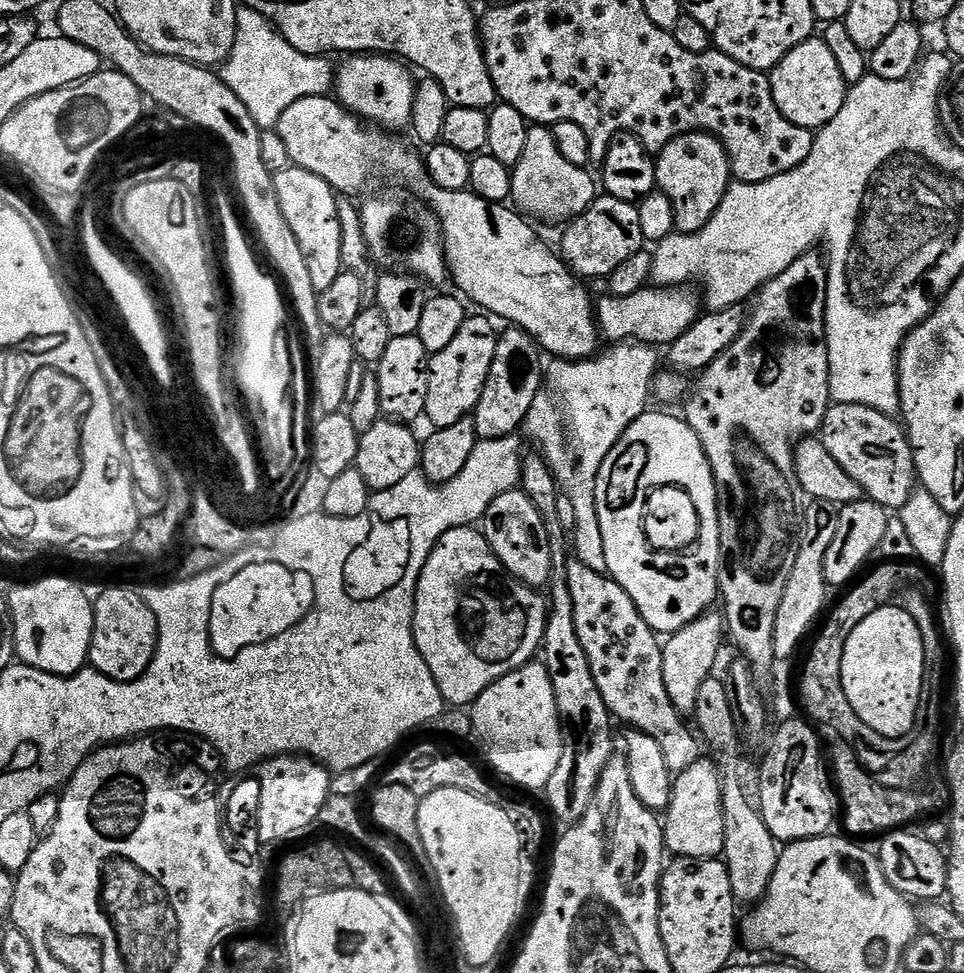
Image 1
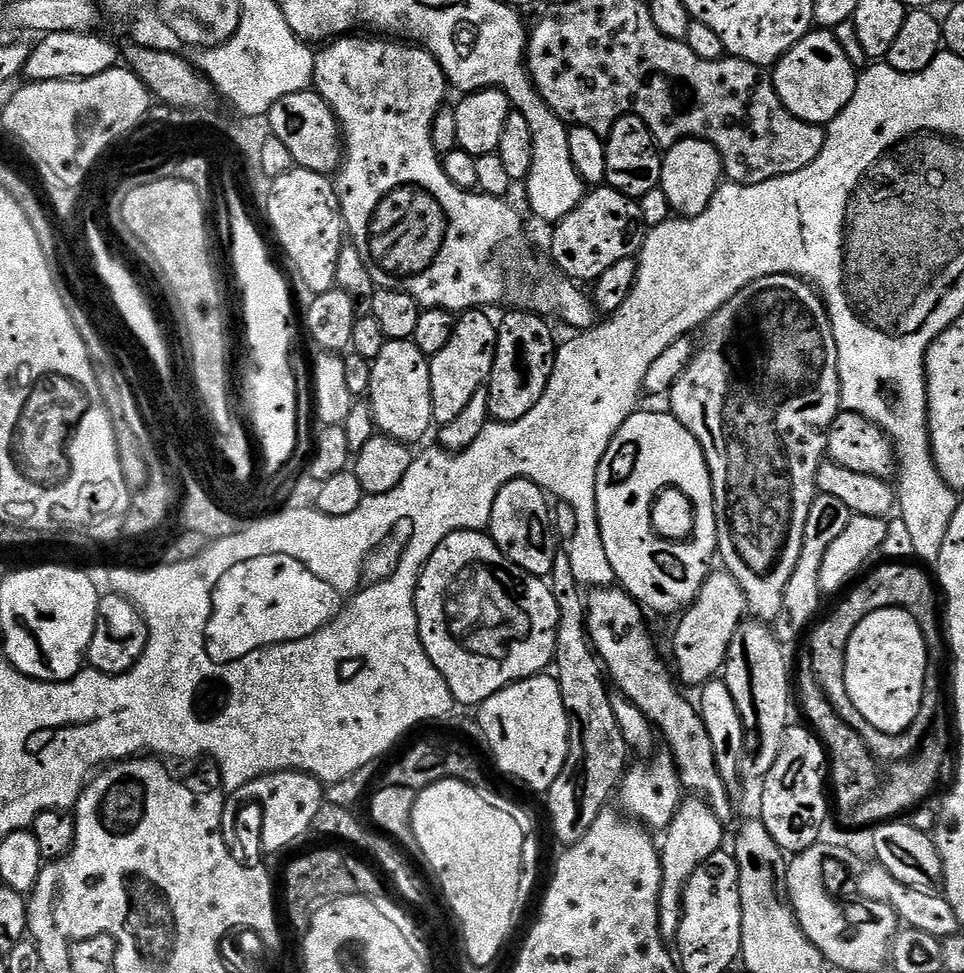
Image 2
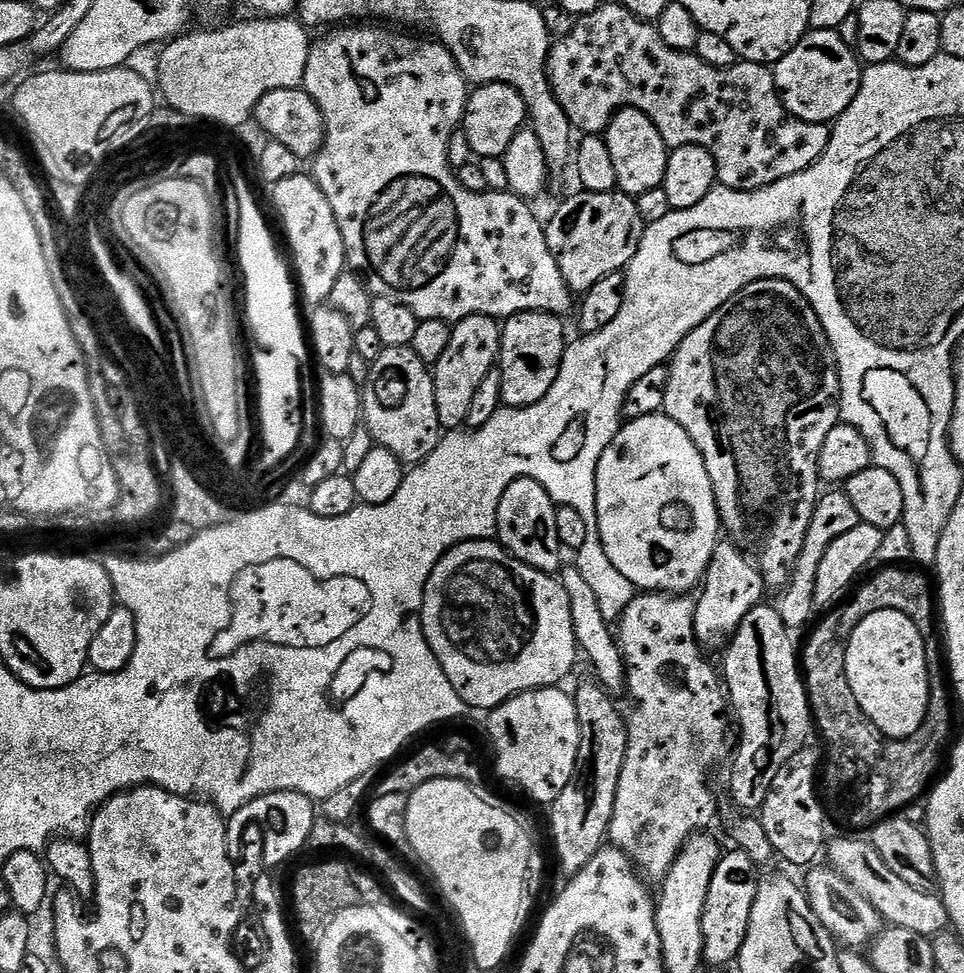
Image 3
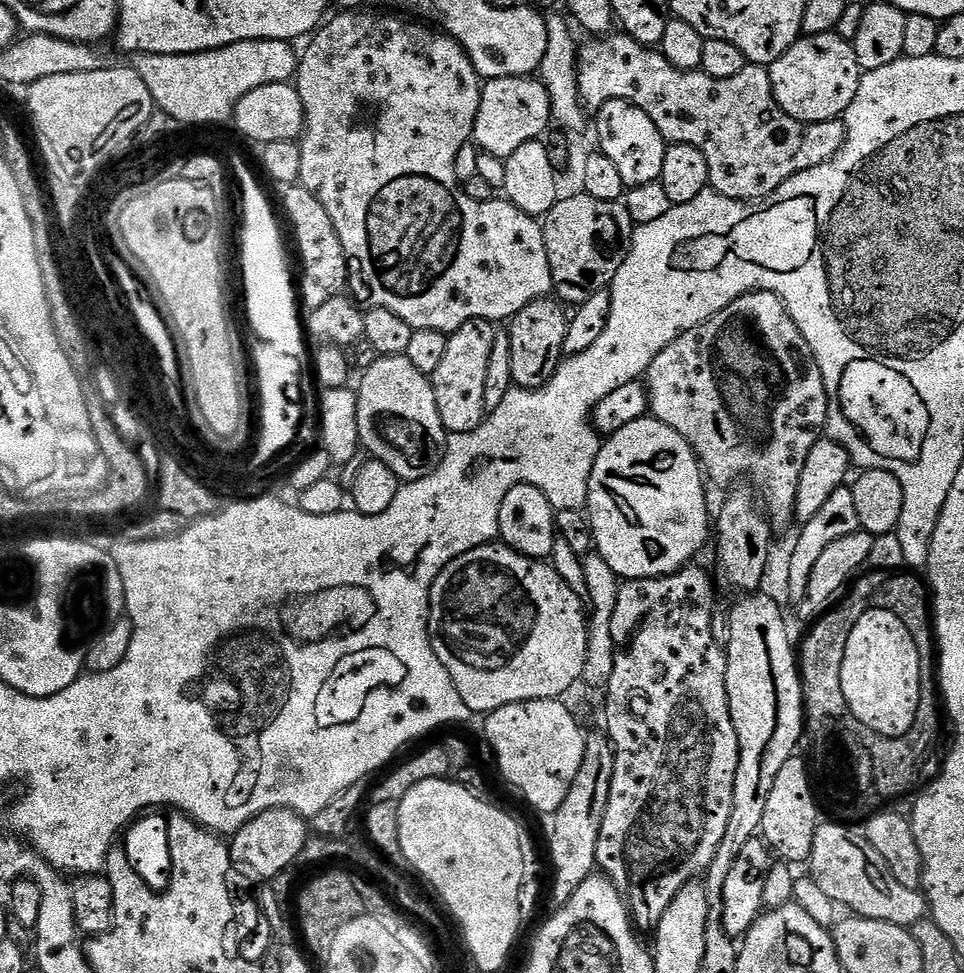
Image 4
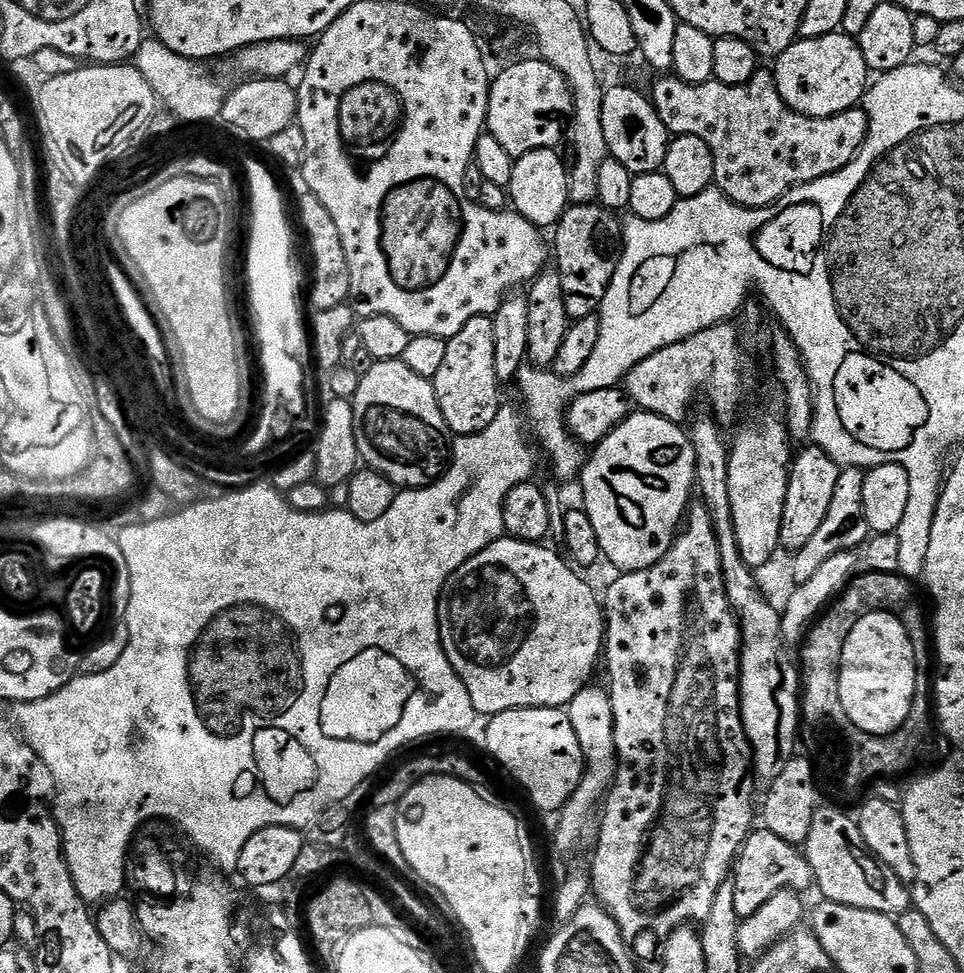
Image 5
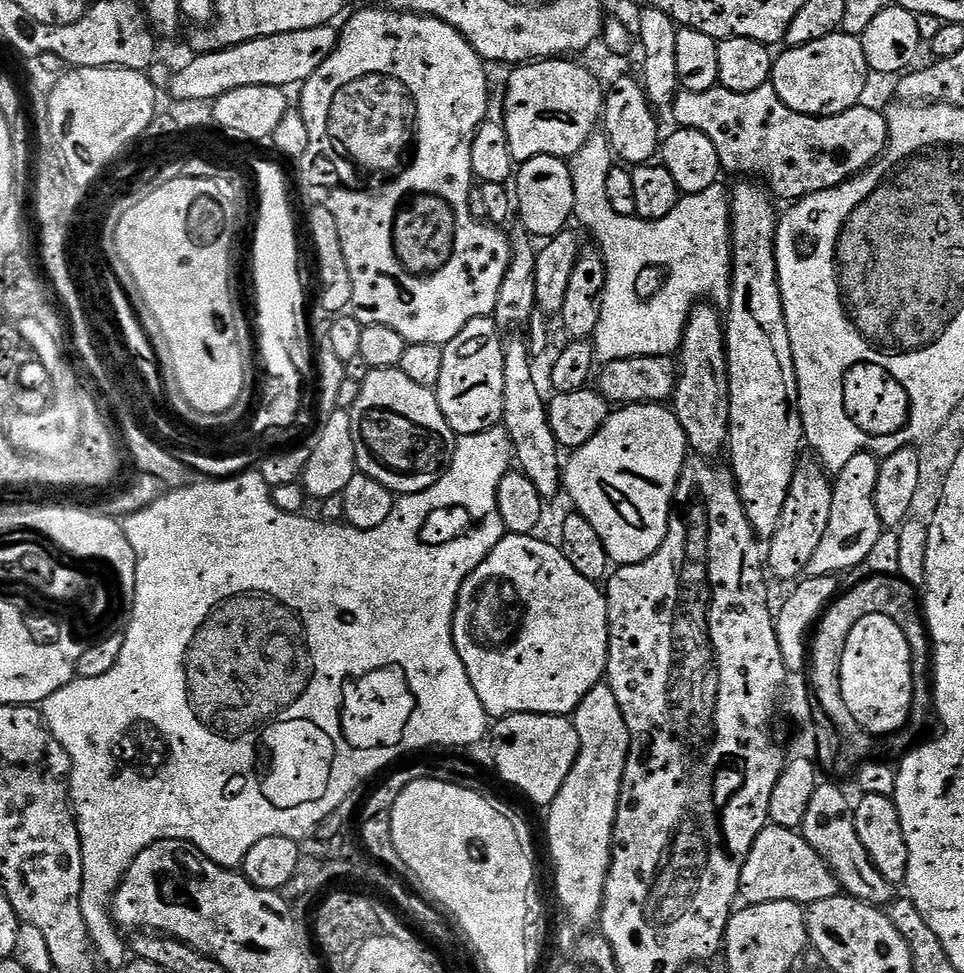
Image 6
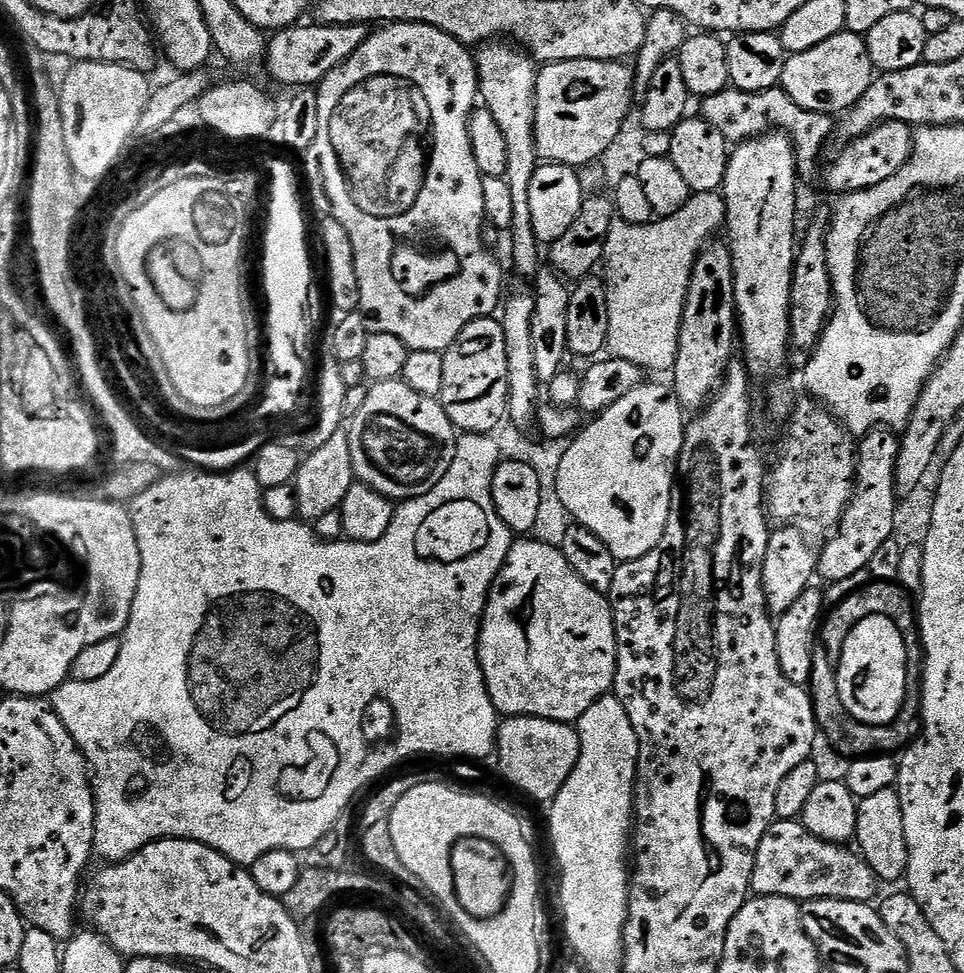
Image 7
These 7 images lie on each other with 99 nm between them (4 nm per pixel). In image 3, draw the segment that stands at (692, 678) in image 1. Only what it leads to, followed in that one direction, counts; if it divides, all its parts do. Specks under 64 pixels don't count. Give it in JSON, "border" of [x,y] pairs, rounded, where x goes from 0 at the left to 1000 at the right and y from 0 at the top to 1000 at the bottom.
{"border":[[[745,561],[738,571],[737,582],[726,602],[728,608],[722,615],[720,647],[722,657],[731,667],[750,667],[770,635],[794,614],[795,601],[783,581],[766,563],[754,562]]]}

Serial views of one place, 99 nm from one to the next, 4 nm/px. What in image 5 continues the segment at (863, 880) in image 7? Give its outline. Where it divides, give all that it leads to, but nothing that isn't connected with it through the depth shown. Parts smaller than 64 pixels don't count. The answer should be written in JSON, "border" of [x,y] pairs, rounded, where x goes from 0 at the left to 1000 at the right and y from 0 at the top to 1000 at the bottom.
{"border":[[[788,849],[776,856],[774,865],[768,872],[757,908],[761,911],[761,935],[766,935],[771,943],[799,927],[803,919],[814,915],[834,915],[837,909],[841,910],[842,891],[827,868],[814,865],[798,851]]]}

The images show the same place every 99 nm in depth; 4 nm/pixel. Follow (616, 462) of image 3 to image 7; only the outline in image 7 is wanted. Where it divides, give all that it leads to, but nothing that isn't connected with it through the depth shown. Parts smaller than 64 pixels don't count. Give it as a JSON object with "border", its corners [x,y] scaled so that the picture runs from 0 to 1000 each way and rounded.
{"border":[[[669,393],[654,401],[649,409],[641,409],[637,417],[621,424],[615,432],[618,432],[615,436],[607,435],[601,441],[591,462],[587,464],[583,472],[579,482],[579,511],[587,520],[592,533],[601,542],[620,549],[620,553],[629,557],[633,569],[637,569],[640,577],[661,576],[683,561],[691,545],[691,536],[699,528],[697,493],[699,497],[703,489],[712,424],[696,398],[689,396],[688,399],[685,395]]]}

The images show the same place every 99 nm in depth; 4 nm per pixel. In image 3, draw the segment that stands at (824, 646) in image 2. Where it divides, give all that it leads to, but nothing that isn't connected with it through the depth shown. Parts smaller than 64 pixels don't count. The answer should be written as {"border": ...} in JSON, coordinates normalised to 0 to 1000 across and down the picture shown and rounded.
{"border":[[[917,582],[912,585],[914,588],[907,589],[896,601],[893,599],[883,609],[883,613],[885,612],[884,618],[872,627],[871,633],[869,632],[870,649],[876,652],[882,652],[890,643],[890,639],[894,639],[894,635],[898,635],[905,629],[932,627],[936,631],[940,631],[940,635],[944,635],[944,639],[948,639],[948,643],[952,643],[964,672],[971,672],[974,666],[976,669],[977,662],[973,657],[973,641],[972,638],[971,641],[967,638],[967,629],[969,633],[968,605],[967,608],[963,605],[963,596],[957,592],[957,587],[950,586],[952,588],[945,588],[942,584],[944,583]]]}

